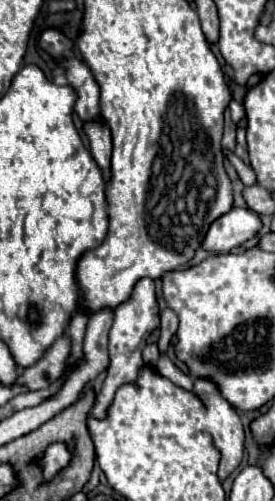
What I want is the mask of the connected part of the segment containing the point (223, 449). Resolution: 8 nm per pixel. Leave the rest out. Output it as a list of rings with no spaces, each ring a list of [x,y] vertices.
[[[206,379],[194,381],[194,395],[208,411],[208,425],[204,431],[212,437],[214,447],[220,451],[218,479],[224,481],[242,461],[244,455],[244,429],[238,413],[220,395],[218,387]]]

